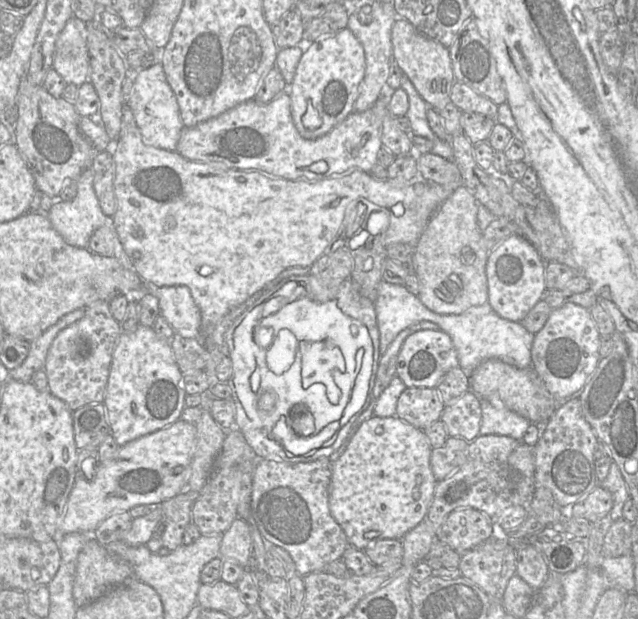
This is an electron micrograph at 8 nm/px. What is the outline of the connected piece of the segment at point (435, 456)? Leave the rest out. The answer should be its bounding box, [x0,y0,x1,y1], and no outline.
[430,437,469,481]

